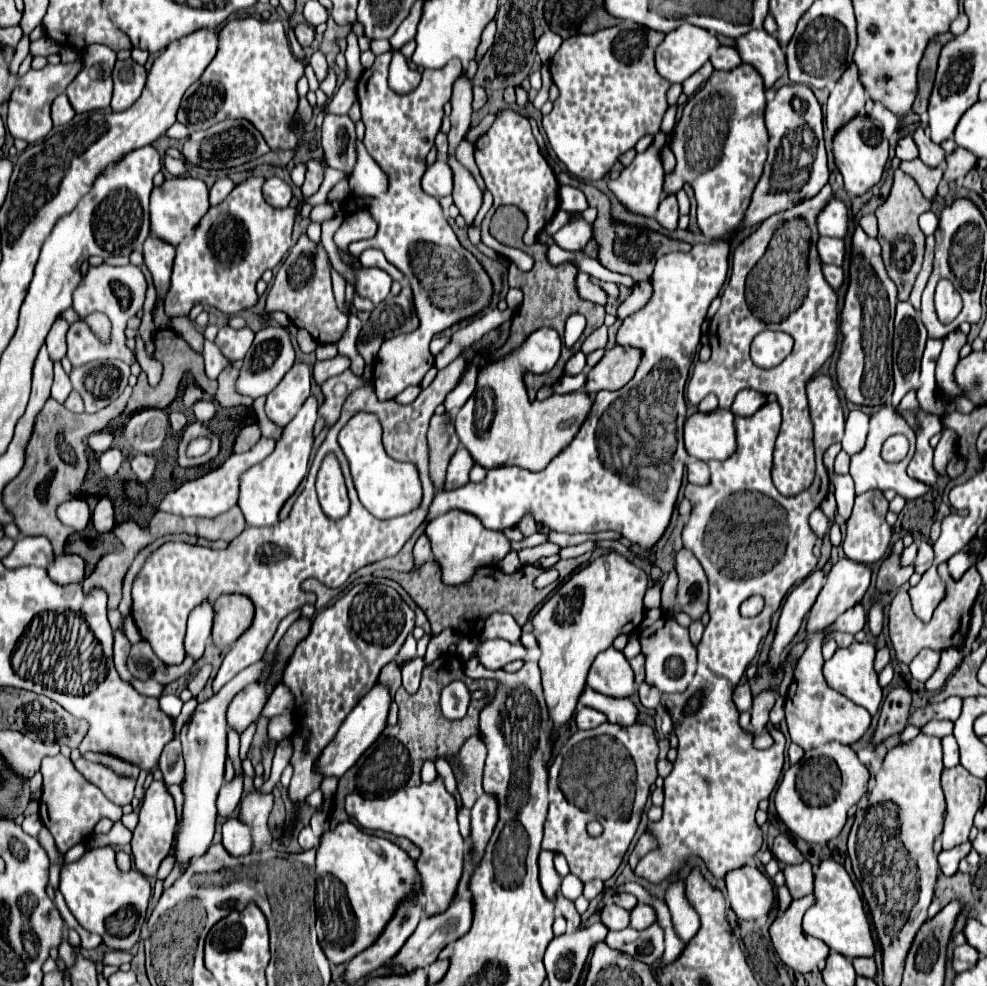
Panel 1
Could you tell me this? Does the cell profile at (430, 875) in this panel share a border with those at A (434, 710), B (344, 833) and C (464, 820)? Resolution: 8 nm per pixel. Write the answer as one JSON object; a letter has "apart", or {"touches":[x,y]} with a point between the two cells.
{"A":{"touches":[382,796]},"B":{"touches":[418,876]},"C":{"touches":[459,829]}}

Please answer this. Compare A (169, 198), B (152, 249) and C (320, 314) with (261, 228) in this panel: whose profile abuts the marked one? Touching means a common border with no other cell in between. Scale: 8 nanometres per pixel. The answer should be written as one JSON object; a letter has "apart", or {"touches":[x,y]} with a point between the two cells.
{"A":{"touches":[195,226]},"B":{"touches":[171,273]},"C":{"touches":[286,253]}}

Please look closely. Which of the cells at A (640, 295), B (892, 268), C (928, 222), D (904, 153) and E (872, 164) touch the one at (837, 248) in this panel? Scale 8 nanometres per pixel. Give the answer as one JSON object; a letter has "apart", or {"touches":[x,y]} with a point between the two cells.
{"A":"apart","B":"apart","C":"apart","D":"apart","E":"apart"}

